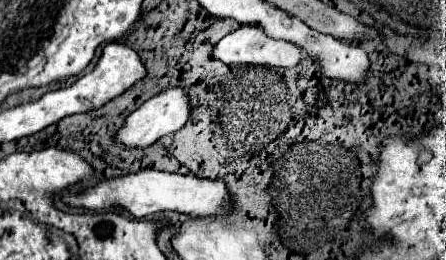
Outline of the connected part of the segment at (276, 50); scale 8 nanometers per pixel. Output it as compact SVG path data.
M241 25L237 31L225 35L211 53L225 65L267 65L267 67L293 67L305 53L287 41L269 39L261 27Z

